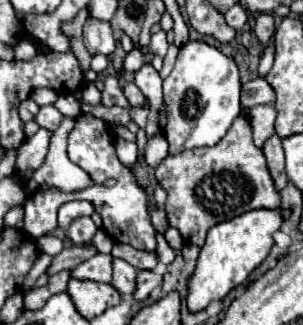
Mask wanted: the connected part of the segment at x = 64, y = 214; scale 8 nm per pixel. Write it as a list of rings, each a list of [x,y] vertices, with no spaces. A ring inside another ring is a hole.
[[[71,201],[71,203],[65,203],[61,209],[59,209],[59,229],[67,229],[71,225],[73,219],[79,219],[79,217],[89,217],[93,213],[93,205],[91,203],[85,203],[85,201]]]

